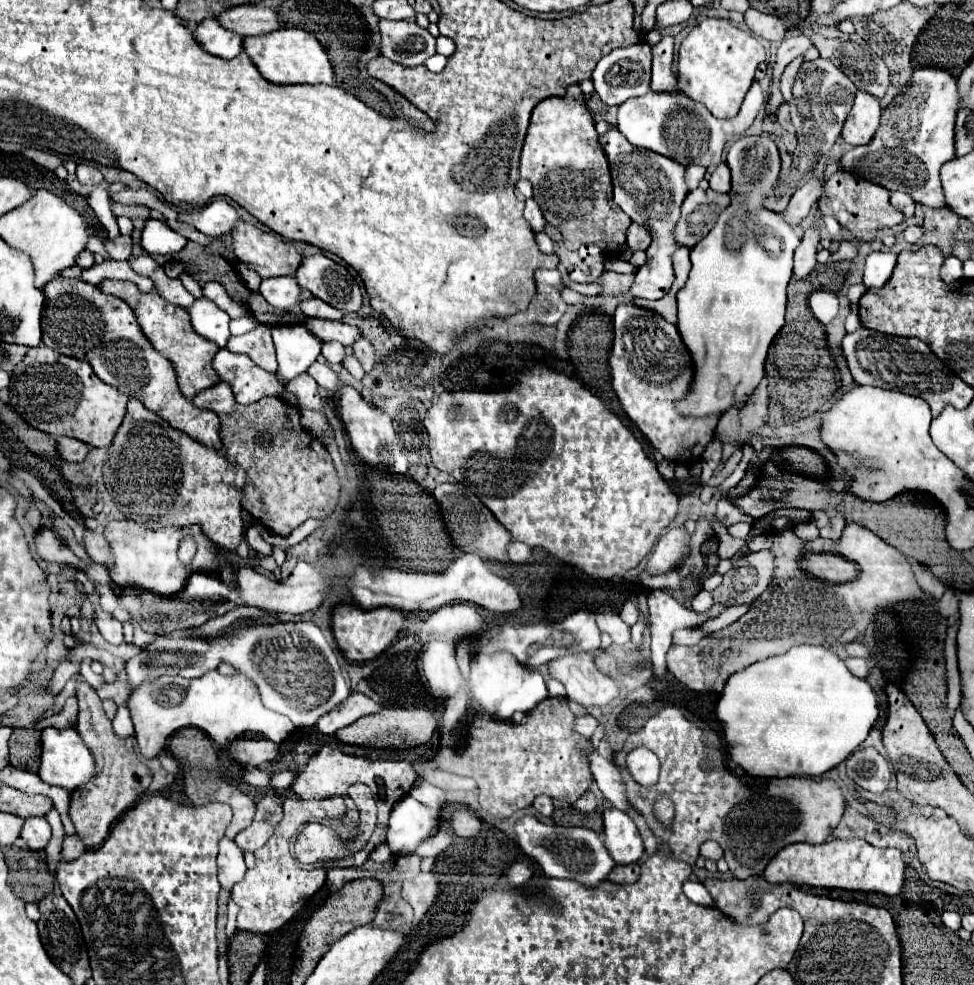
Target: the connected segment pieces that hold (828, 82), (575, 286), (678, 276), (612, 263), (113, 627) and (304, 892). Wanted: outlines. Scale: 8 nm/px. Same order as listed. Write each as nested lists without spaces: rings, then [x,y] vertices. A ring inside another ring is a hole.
[[[818,58],[801,65],[795,77],[795,85],[793,85],[793,97],[789,101],[791,121],[797,129],[797,139],[799,139],[799,145],[793,153],[795,157],[811,161],[815,157],[825,155],[829,147],[833,147],[853,107],[855,93],[857,93],[855,83],[829,59]]]
[[[572,282],[568,287],[588,297],[595,297],[601,293],[601,285],[596,283],[580,284]]]
[[[677,249],[673,253],[673,271],[675,271],[675,281],[671,289],[669,289],[669,295],[675,297],[677,291],[685,285],[687,277],[689,277],[689,271],[691,271],[691,261],[689,261],[689,249]]]
[[[607,259],[607,261],[605,261],[605,271],[635,273],[635,267],[633,267],[629,261],[623,261],[623,259]]]
[[[95,613],[95,621],[97,621],[97,627],[101,631],[101,635],[113,643],[113,645],[121,645],[123,643],[123,627],[121,627],[121,621],[113,619],[111,615],[105,615],[105,613]]]
[[[333,797],[323,801],[303,801],[303,799],[283,801],[283,821],[275,827],[271,839],[255,853],[255,867],[247,869],[245,877],[237,883],[237,887],[231,889],[231,899],[239,907],[237,929],[255,935],[273,933],[283,925],[287,925],[305,907],[305,903],[323,887],[327,871],[323,867],[311,869],[310,865],[303,865],[295,855],[295,841],[299,831],[309,821],[321,821],[321,819],[347,819],[347,807],[343,799]]]

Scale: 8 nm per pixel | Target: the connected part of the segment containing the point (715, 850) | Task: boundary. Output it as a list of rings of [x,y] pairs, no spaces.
[[[705,841],[705,843],[701,845],[701,855],[703,855],[705,859],[717,861],[717,859],[723,855],[723,849],[721,849],[721,845],[719,845],[717,841]]]

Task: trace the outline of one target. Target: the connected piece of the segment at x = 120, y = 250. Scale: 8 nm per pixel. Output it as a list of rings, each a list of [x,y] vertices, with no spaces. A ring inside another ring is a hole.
[[[121,235],[115,243],[109,239],[103,239],[103,243],[105,243],[111,259],[115,259],[115,261],[125,261],[131,255],[131,237]]]

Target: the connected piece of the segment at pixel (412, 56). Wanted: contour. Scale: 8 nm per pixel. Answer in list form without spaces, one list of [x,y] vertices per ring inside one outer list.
[[[381,19],[381,55],[389,57],[391,61],[397,61],[401,65],[421,65],[427,57],[435,55],[435,37],[419,27],[415,21],[391,21]]]

